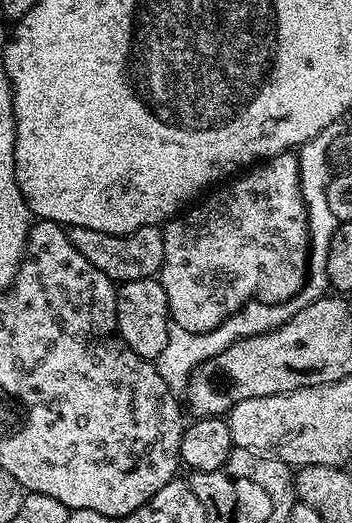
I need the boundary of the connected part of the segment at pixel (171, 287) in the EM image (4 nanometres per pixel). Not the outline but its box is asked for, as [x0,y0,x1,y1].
[160,151,312,332]

